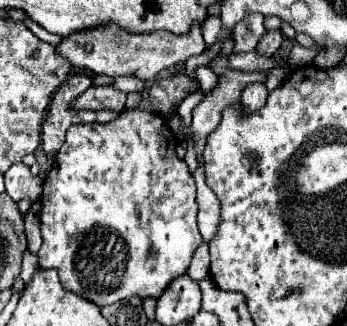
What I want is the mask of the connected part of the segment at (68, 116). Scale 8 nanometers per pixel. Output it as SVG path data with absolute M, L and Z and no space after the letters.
M74 74L70 76L52 96L44 124L42 124L42 148L46 154L56 154L65 141L67 130L72 124L88 124L92 122L112 122L122 112L88 112L88 110L76 110L72 107L72 100L84 93L90 86L92 80L88 76Z

